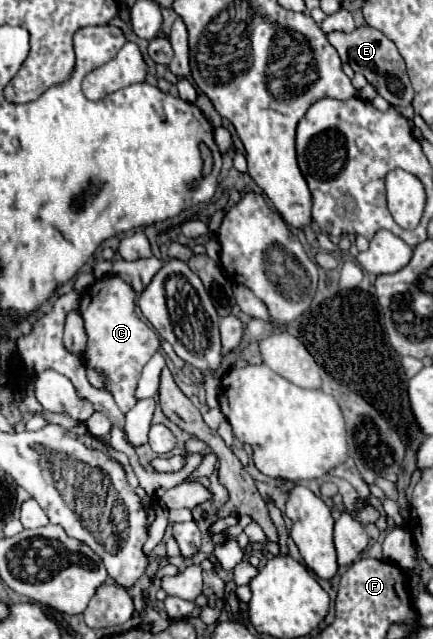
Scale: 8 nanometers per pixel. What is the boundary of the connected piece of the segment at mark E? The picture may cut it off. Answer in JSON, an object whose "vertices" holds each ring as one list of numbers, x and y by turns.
{"vertices":[[369,25,357,27,353,33,325,33,325,37,331,41,331,45,337,49,343,63,347,63,355,73,365,75,365,79,379,91,381,97,389,101,393,107,405,107,413,101,413,87,405,73,405,61,401,55,397,55,397,47,391,39,387,39,379,29,373,29]]}

